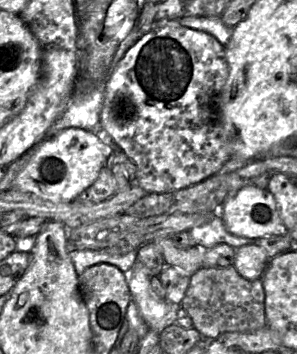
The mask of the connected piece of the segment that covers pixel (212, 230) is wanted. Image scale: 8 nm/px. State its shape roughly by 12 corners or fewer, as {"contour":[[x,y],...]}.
{"contour":[[218,213],[188,231],[194,244],[233,248],[255,239],[229,233]]}

